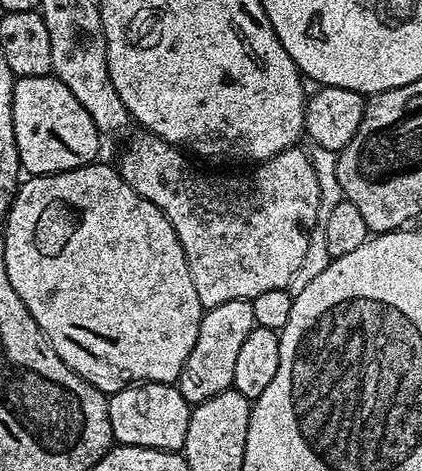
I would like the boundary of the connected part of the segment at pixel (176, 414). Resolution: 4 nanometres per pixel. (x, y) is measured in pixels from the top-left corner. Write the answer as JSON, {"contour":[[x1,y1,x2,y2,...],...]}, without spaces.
{"contour":[[141,383,111,392,108,416,113,440,125,447,153,447,159,451,179,452,186,441,192,407,182,397,179,386,170,383]]}

